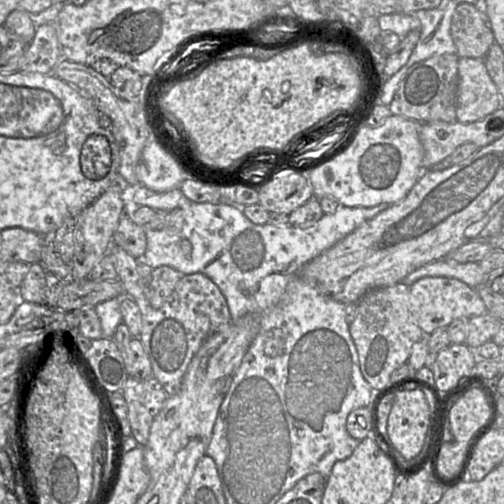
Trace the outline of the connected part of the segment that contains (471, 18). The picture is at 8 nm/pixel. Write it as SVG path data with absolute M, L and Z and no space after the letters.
M470 3L457 6L452 16L450 33L459 58L484 59L495 43L486 14Z

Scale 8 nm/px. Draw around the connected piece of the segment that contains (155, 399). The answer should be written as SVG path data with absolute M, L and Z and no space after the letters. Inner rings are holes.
M155 377L146 381L129 378L122 390L128 406L132 436L144 447L149 439L155 417L163 408L168 395Z

